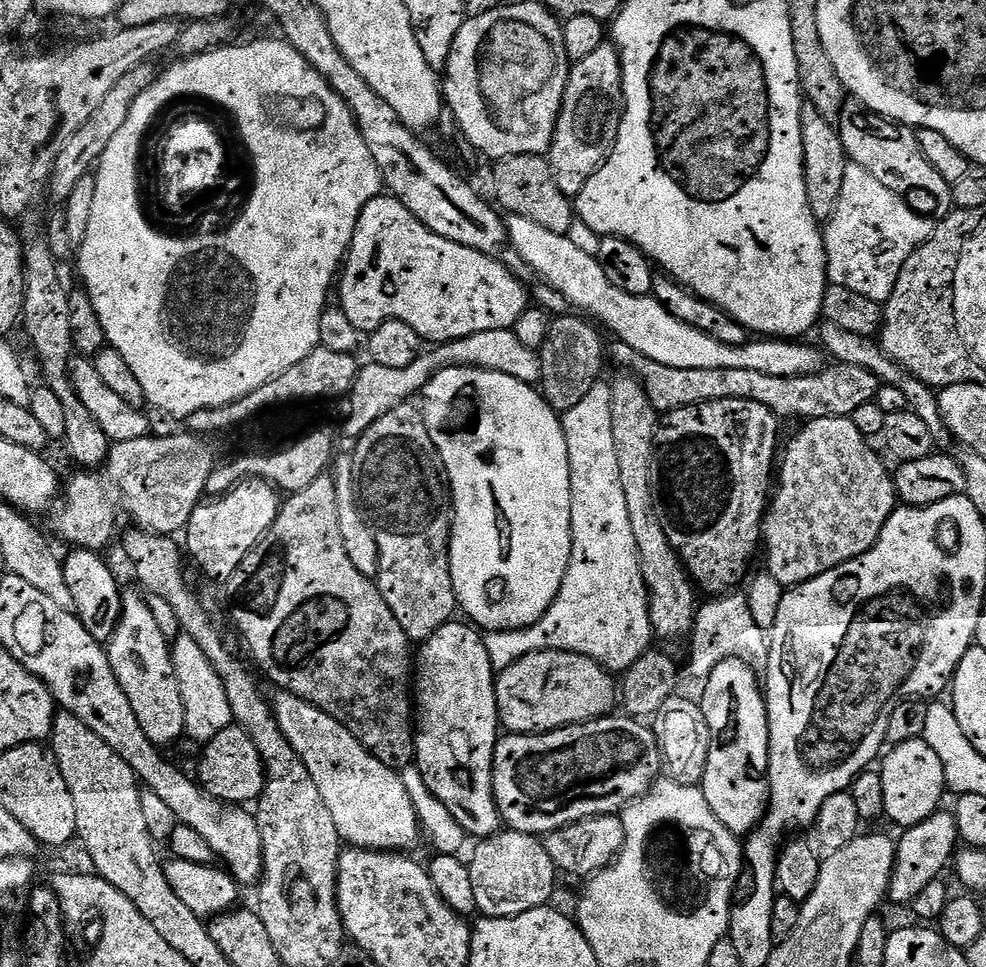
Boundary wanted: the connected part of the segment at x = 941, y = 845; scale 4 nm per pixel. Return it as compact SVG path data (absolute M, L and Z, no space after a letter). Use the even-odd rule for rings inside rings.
M937 810L930 818L918 822L913 828L903 829L904 837L896 845L896 861L892 867L892 877L888 883L889 901L910 906L914 898L930 882L941 879L945 875L944 867L953 863L958 851L960 831L956 825L956 817L951 811Z

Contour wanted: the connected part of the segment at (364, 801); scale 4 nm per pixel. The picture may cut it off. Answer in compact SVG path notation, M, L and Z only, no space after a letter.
M277 691L276 697L271 697L272 713L276 717L278 726L282 734L294 746L294 750L302 758L306 770L310 770L310 778L314 778L314 786L318 786L318 794L322 794L322 802L330 809L330 814L334 818L334 826L338 826L338 834L345 845L353 848L368 848L372 852L399 852L407 853L408 848L412 848L422 840L422 829L418 814L415 812L414 802L411 801L410 794L407 793L406 786L403 785L403 778L397 769L386 766L374 758L330 714L318 710L313 704L308 704L302 698L291 696L288 692Z

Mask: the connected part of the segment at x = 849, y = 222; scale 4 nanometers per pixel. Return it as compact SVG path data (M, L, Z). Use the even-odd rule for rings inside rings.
M849 162L838 206L822 228L831 283L846 286L862 298L888 301L906 258L931 238L934 227L933 221L919 216L908 202L894 190L886 190L862 166Z

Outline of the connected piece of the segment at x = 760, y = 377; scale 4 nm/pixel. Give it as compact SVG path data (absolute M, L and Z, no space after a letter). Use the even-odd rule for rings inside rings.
M619 342L607 345L606 356L640 381L657 413L673 412L686 406L705 404L715 400L753 400L770 410L781 421L807 422L818 418L851 418L858 406L875 400L882 381L862 366L839 362L829 363L813 376L780 378L778 374L761 374L759 370L677 370L675 366L662 366L638 350Z

